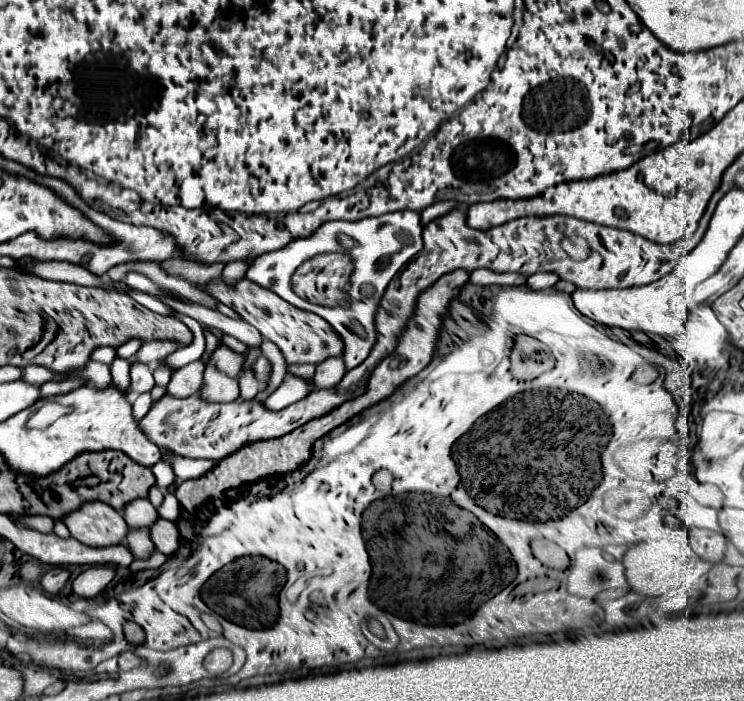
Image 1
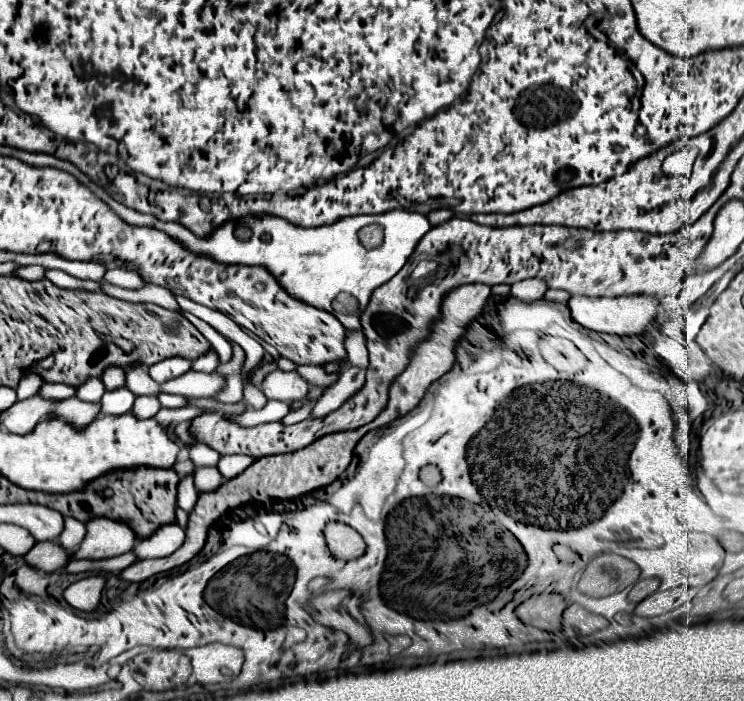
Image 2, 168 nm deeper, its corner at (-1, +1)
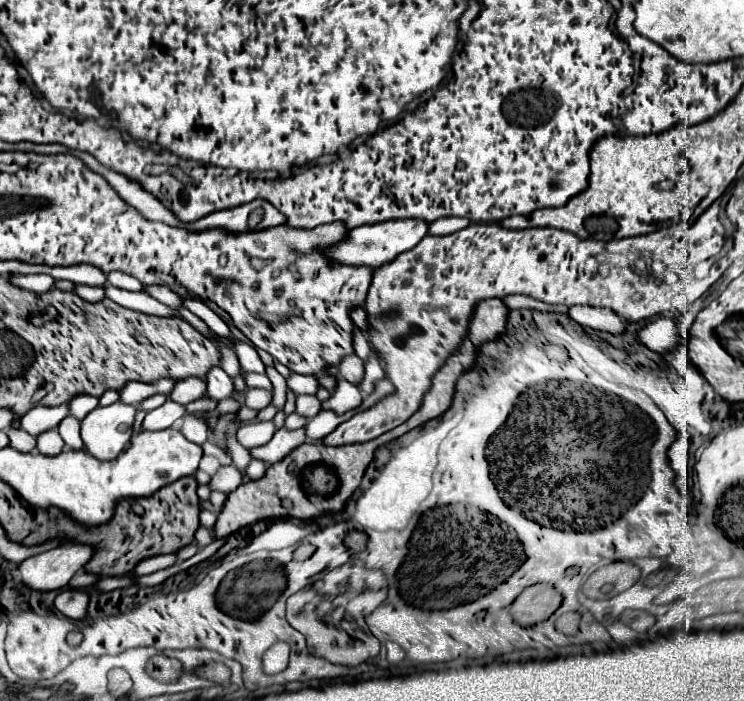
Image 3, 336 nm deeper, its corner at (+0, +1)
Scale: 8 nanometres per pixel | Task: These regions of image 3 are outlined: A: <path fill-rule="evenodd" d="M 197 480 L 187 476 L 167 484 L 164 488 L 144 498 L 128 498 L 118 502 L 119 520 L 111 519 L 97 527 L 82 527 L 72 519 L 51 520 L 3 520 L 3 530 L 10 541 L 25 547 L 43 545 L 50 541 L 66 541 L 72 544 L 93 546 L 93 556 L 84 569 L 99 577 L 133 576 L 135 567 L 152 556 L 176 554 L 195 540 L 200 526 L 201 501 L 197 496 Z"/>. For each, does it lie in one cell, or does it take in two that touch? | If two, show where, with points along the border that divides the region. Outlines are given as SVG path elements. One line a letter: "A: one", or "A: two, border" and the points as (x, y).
A: one

